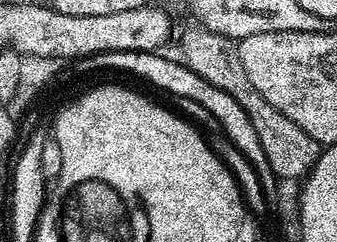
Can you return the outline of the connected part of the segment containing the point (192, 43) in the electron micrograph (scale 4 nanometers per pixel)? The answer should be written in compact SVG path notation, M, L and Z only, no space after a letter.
M193 25L182 35L181 47L184 55L182 58L187 67L217 89L224 90L248 114L249 121L253 123L253 129L257 131L261 149L264 150L266 160L269 161L269 167L273 169L276 178L281 181L283 179L299 181L306 178L319 159L321 145L261 97L261 93L254 88L253 81L246 76L245 65L241 62L236 42L200 25Z

